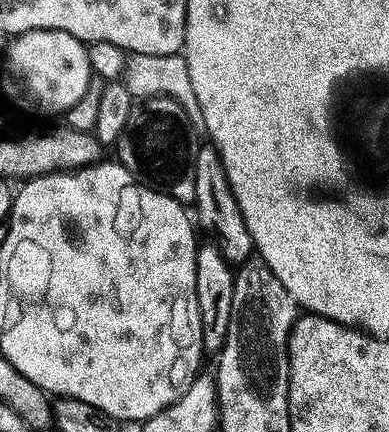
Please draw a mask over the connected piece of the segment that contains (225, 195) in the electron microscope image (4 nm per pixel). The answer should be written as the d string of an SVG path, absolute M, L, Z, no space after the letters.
M201 146L198 163L195 167L195 175L197 178L197 194L195 195L196 204L194 209L195 212L198 211L196 217L198 221L199 219L201 221L199 221L199 224L213 231L220 252L231 266L244 265L245 262L253 258L255 245L249 228L246 226L245 216L242 215L241 208L238 207L237 197L234 196L232 185L225 173L221 155L215 146Z

